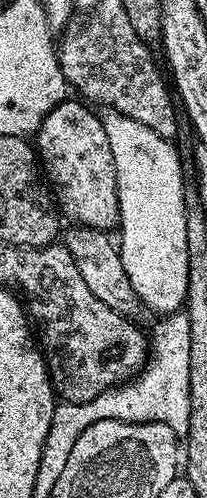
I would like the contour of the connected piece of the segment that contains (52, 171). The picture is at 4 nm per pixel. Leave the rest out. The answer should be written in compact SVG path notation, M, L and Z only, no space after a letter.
M66 98L51 109L35 133L35 148L64 215L66 212L78 225L109 230L119 220L117 170L111 142L102 117L97 117L88 103L77 100Z

